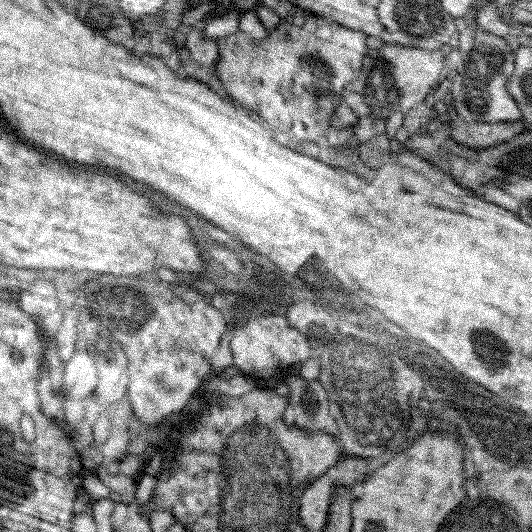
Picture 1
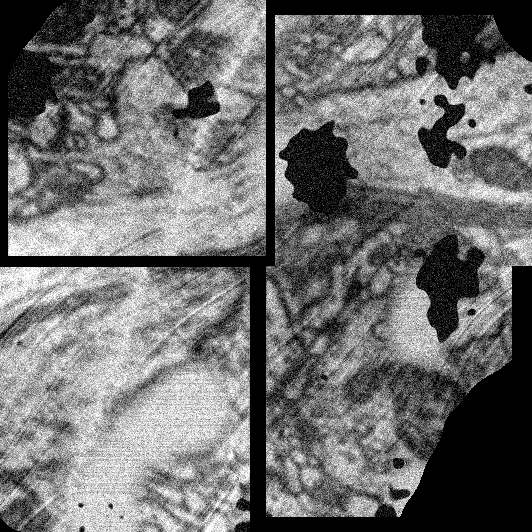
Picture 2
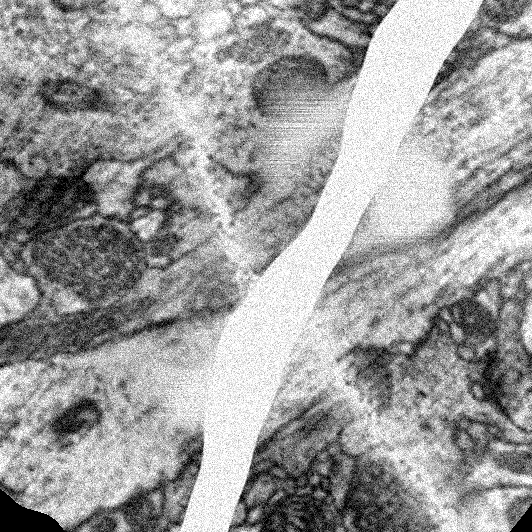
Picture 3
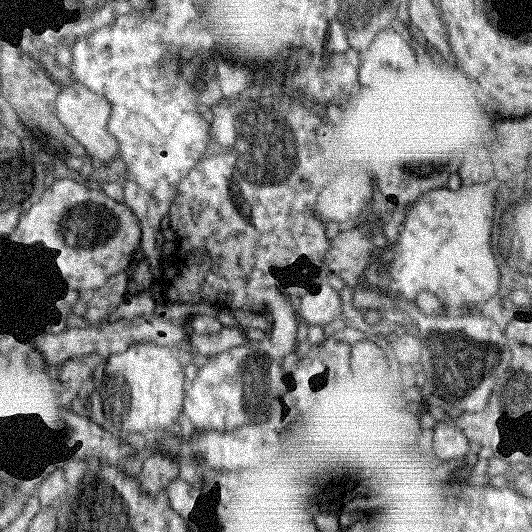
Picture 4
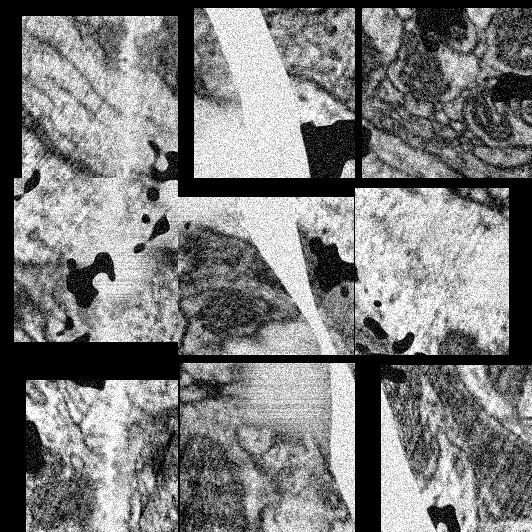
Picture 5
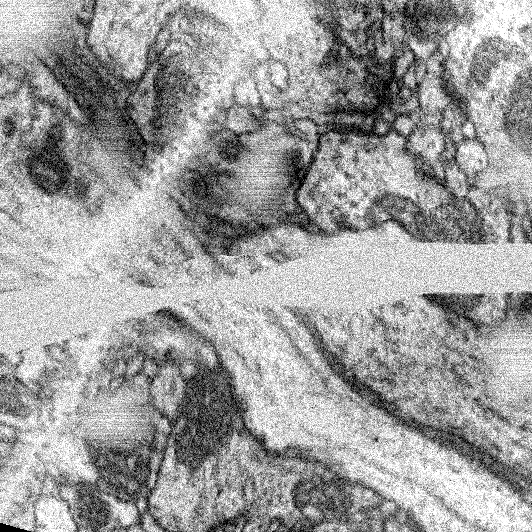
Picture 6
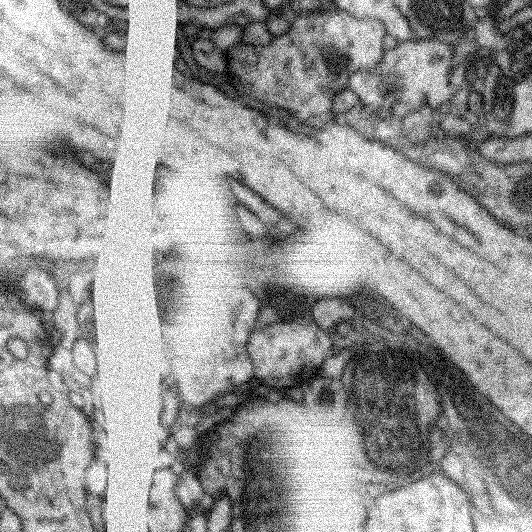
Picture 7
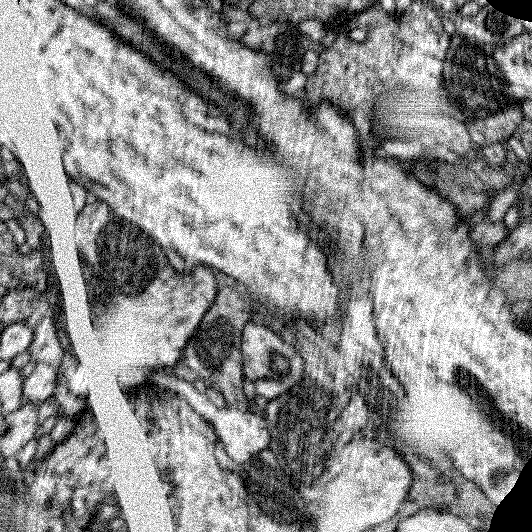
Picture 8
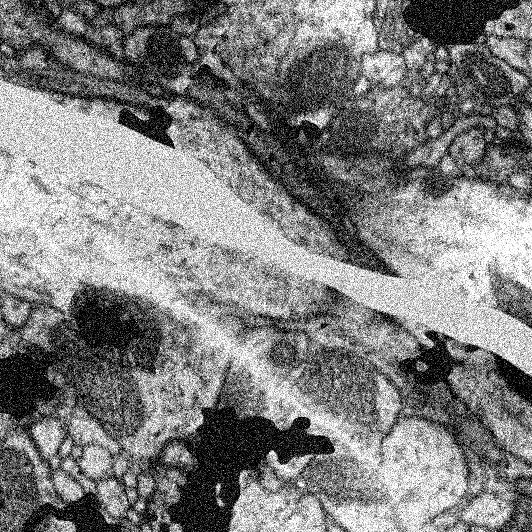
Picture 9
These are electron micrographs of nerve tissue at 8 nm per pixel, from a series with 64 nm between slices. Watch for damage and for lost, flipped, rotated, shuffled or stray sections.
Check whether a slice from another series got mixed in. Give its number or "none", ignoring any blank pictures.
4

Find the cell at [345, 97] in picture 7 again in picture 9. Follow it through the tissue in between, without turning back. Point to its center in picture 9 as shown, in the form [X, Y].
[384, 68]

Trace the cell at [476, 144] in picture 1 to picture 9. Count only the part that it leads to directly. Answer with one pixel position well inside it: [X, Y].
[469, 146]

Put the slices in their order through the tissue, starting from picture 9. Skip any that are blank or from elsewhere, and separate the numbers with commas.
9, 8, 3, 6, 2, 5, 1, 7

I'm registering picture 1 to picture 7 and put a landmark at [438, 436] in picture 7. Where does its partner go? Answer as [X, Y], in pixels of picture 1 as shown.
[421, 409]

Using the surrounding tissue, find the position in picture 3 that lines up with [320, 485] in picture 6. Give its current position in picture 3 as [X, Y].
[464, 330]

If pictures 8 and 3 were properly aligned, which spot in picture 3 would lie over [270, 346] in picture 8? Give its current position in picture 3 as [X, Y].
[189, 234]

